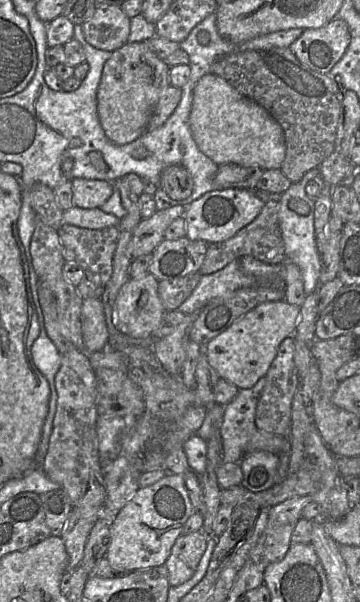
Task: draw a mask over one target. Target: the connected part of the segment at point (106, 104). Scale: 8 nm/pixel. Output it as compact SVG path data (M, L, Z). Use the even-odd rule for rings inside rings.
M127 42L114 50L105 62L101 80L97 89L97 114L99 122L107 138L118 145L130 143L142 136L160 93L169 86L169 69L167 63L158 58L148 47L146 42Z

